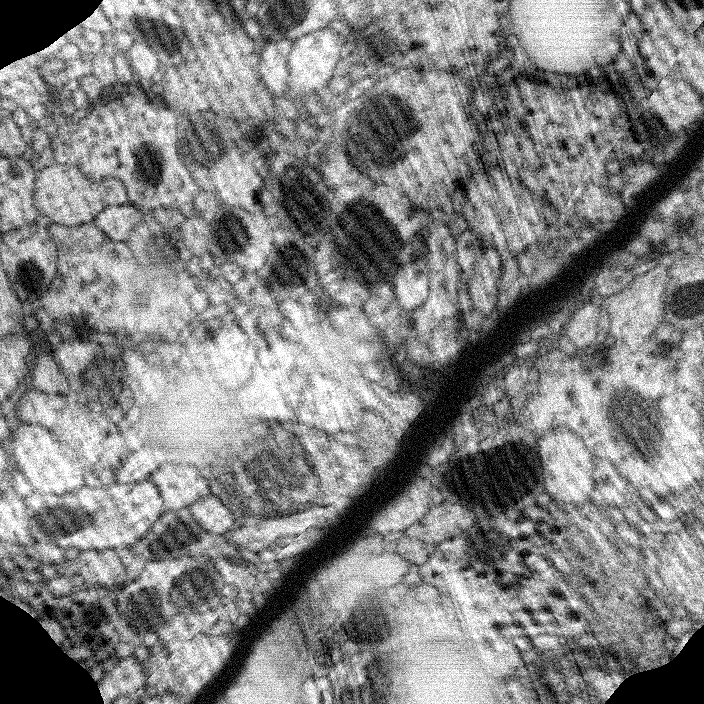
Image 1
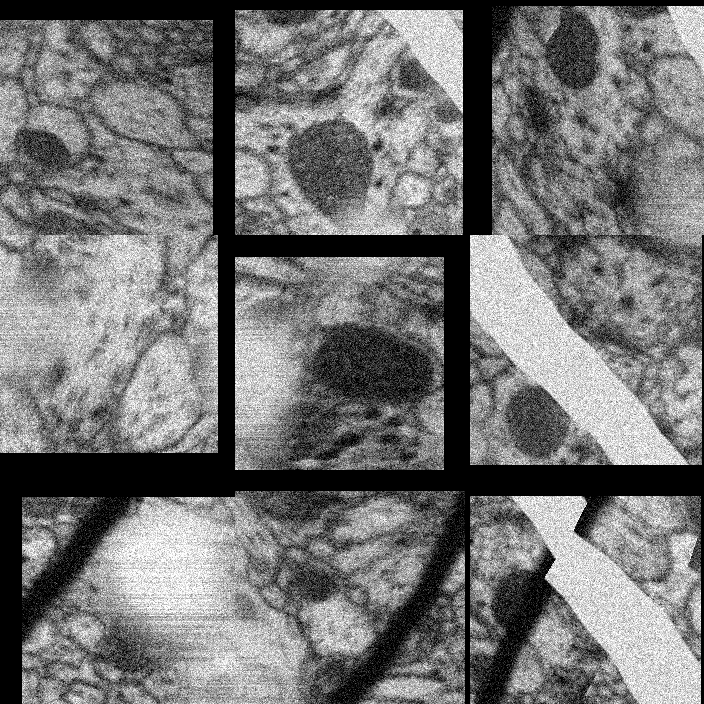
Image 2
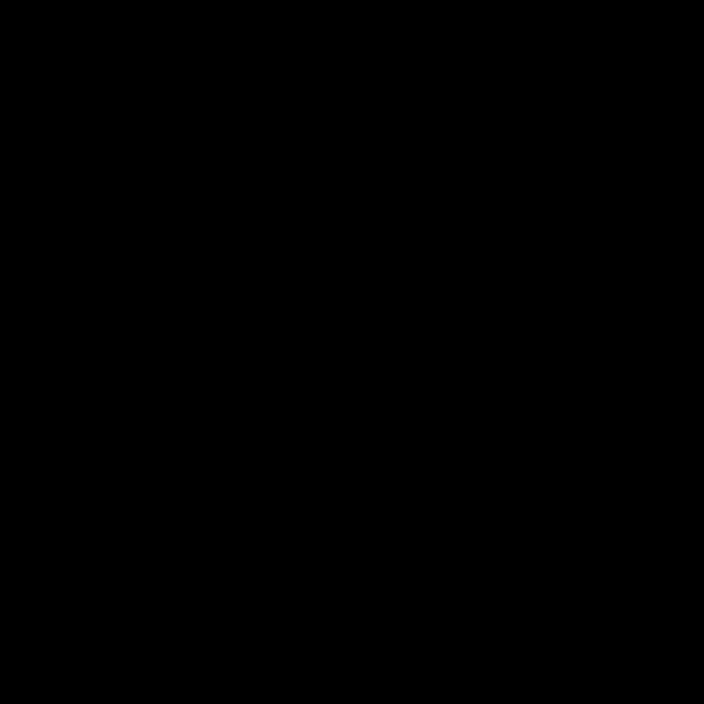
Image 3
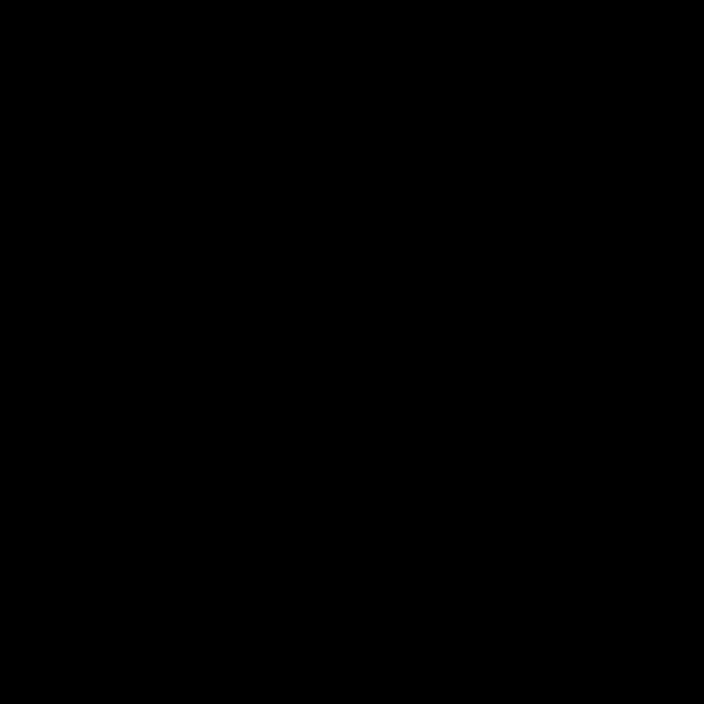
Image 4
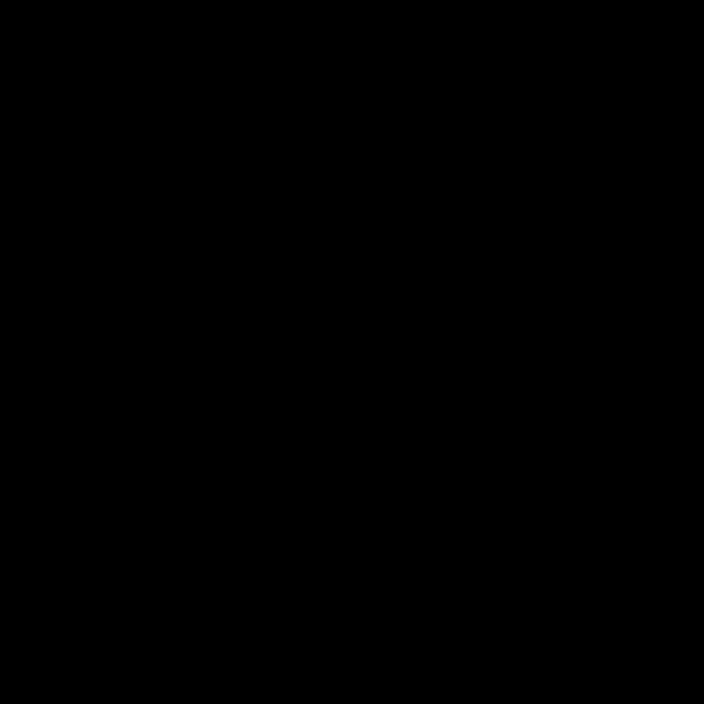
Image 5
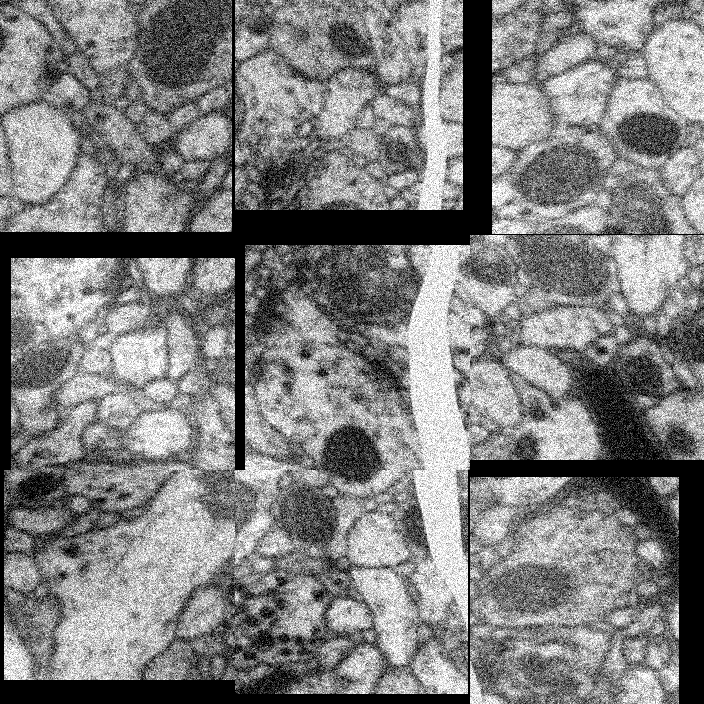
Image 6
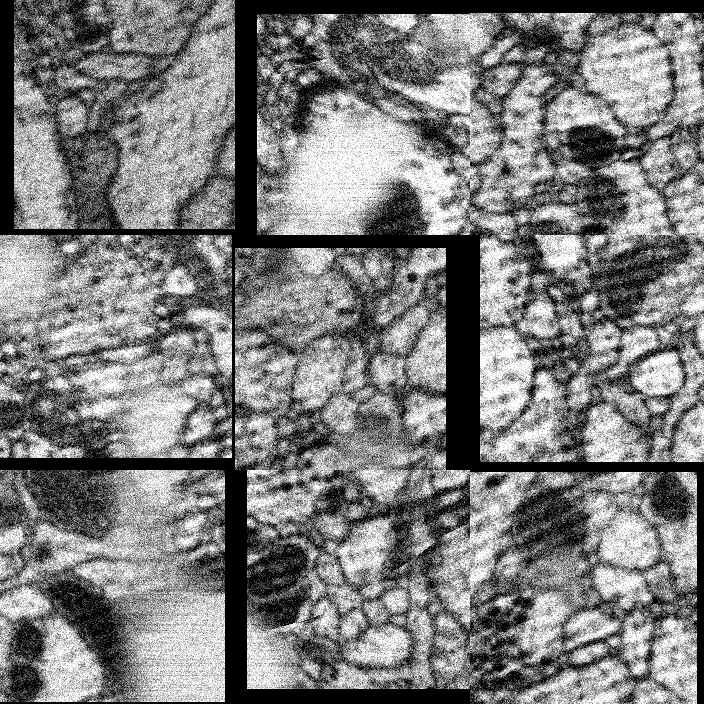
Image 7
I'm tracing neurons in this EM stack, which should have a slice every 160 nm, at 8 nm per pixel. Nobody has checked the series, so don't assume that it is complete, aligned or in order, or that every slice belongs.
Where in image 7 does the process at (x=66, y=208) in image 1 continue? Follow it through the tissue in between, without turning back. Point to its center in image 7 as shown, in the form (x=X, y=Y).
(x=440, y=358)

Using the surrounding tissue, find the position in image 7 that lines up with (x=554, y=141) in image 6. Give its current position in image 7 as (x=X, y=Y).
(x=509, y=150)

